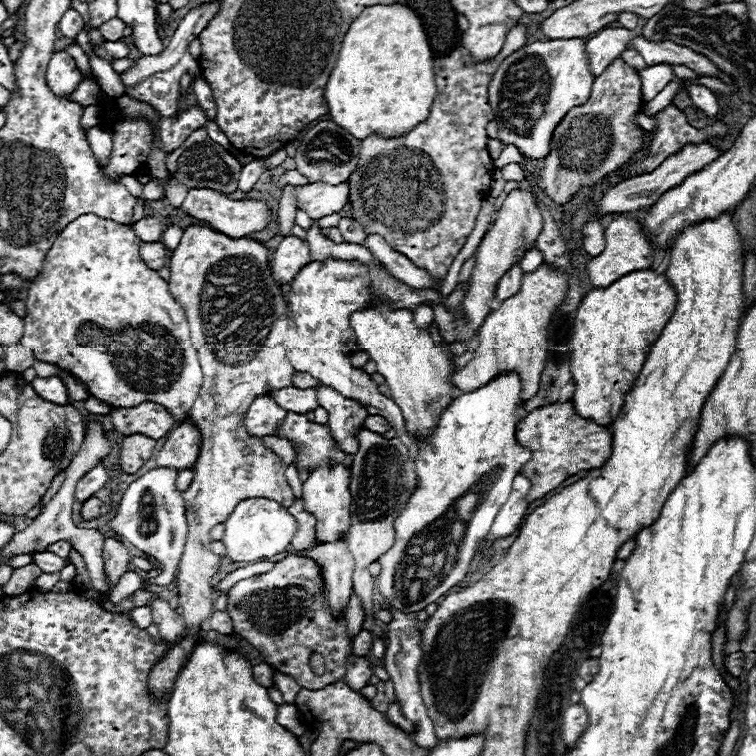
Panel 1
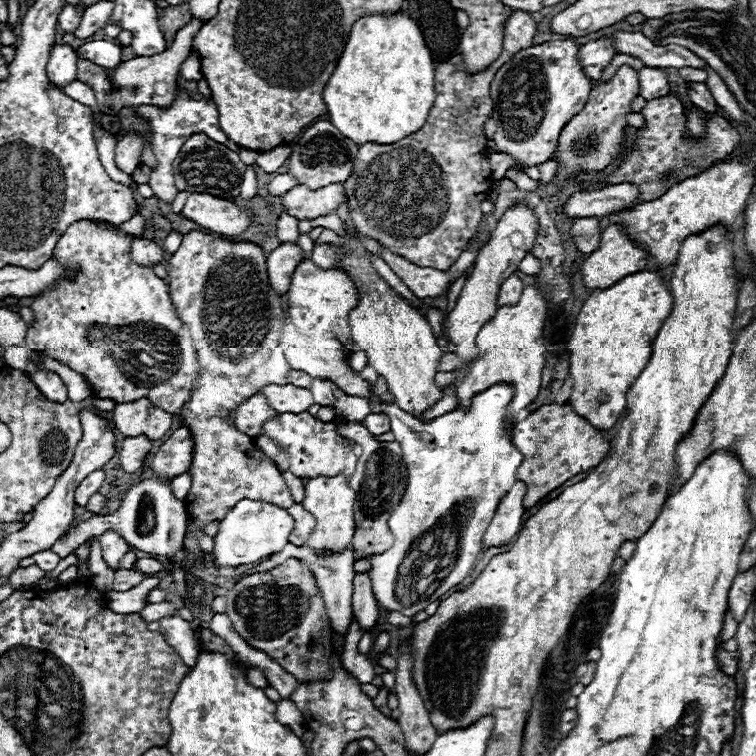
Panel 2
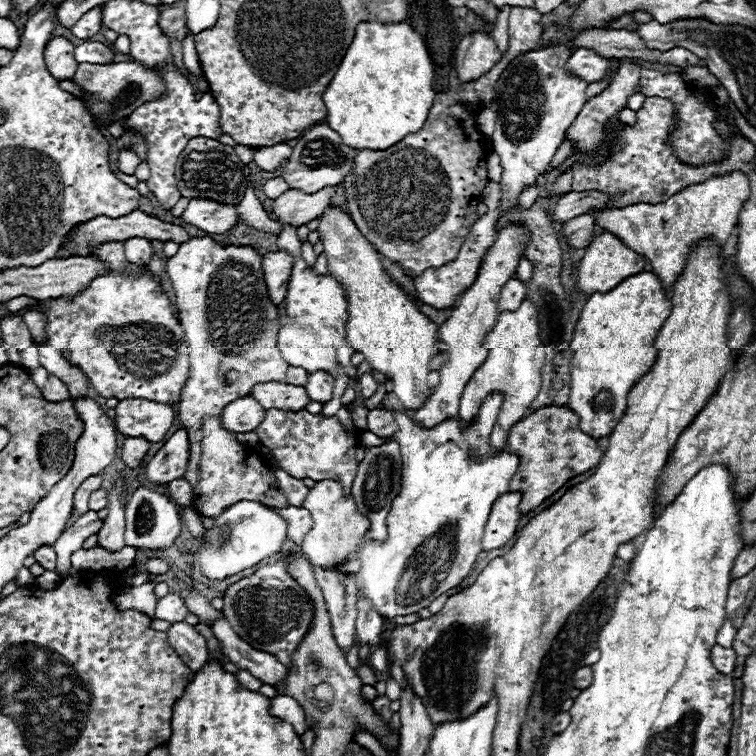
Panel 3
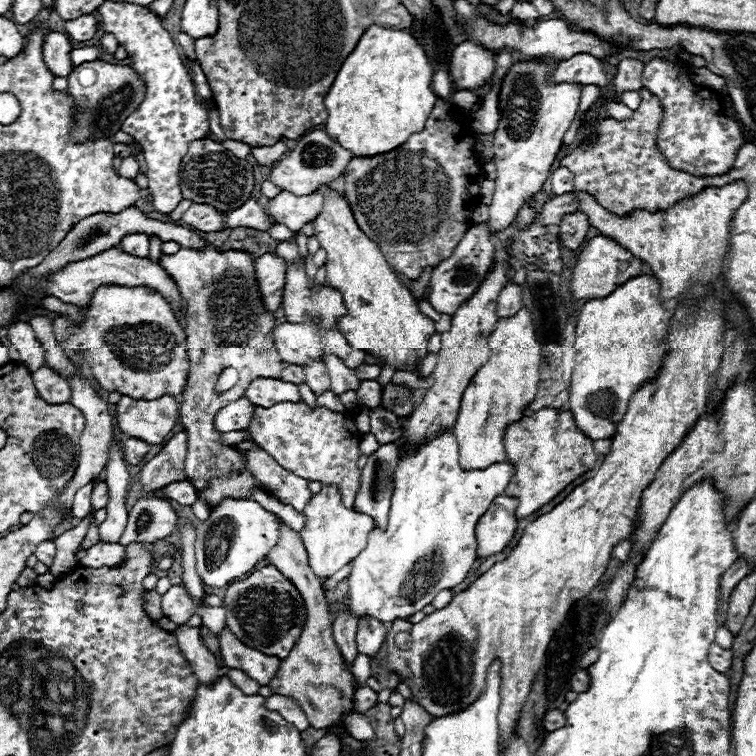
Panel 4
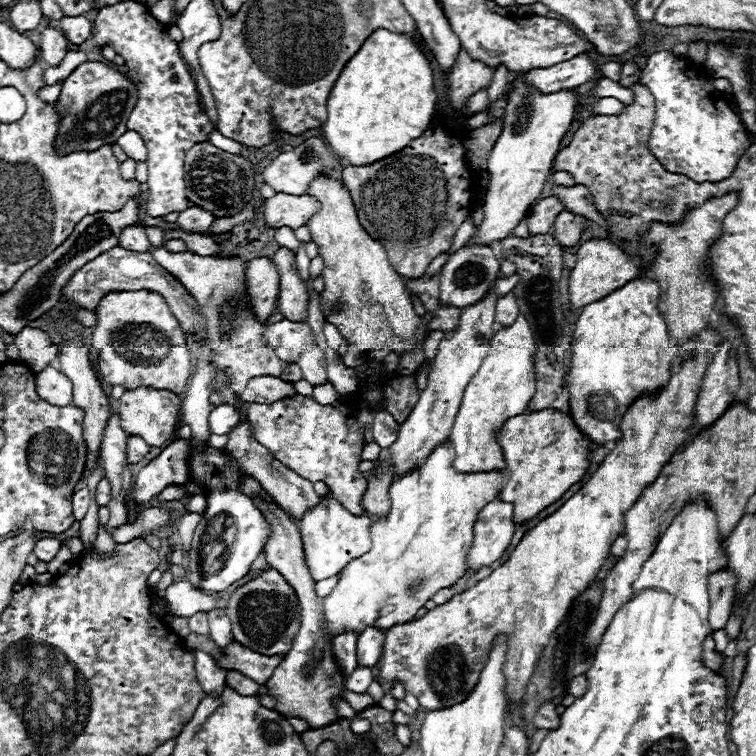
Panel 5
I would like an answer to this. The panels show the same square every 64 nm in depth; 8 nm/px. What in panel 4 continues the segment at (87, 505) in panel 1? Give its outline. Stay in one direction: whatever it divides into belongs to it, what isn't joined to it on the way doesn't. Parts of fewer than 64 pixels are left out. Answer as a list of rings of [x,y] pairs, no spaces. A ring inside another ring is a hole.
[[[100,482],[94,488],[94,492],[90,496],[90,504],[92,504],[92,510],[106,508],[106,504],[108,504],[108,486],[106,486],[106,482]]]

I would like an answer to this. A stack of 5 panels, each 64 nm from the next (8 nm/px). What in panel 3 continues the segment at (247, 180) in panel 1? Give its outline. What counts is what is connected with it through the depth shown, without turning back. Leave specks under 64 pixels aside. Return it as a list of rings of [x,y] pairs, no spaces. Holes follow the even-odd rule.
[[[252,184],[244,190],[244,198],[242,198],[240,206],[238,206],[238,216],[242,218],[244,224],[254,226],[254,228],[258,228],[258,230],[266,230],[266,232],[278,234],[280,228],[282,228],[280,222],[268,218],[268,214],[264,212],[262,204],[258,202],[258,198],[256,198],[256,194],[254,194],[254,186],[252,186]]]

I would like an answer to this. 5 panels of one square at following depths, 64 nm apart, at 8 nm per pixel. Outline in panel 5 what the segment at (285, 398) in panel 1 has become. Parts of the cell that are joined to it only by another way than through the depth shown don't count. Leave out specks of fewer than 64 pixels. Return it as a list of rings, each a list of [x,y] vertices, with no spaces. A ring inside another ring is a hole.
[[[258,376],[246,384],[240,398],[242,402],[276,402],[278,398],[292,398],[294,394],[296,390],[292,382],[274,376]]]

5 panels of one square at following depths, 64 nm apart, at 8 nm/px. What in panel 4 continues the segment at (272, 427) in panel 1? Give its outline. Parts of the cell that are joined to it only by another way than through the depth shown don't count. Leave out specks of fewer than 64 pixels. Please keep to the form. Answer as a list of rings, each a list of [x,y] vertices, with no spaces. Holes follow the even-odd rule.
[[[240,398],[236,402],[230,402],[222,410],[218,410],[216,428],[220,432],[248,430],[252,418],[254,418],[254,404],[248,398]]]

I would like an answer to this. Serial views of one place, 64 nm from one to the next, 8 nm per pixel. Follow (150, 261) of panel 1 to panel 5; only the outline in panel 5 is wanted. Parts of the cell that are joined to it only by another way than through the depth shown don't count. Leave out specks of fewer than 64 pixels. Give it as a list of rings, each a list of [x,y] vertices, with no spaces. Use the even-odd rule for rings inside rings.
[[[128,226],[128,228],[124,228],[124,232],[120,234],[120,242],[118,244],[122,248],[134,250],[134,252],[148,252],[150,250],[148,236],[146,236],[144,228],[140,228],[140,226]]]

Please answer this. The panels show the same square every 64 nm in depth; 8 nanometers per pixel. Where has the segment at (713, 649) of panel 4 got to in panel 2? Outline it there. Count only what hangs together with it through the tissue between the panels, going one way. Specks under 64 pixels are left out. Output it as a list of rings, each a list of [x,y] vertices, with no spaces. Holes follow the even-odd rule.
[[[718,650],[718,654],[716,654],[716,660],[720,662],[720,668],[722,668],[728,676],[734,676],[734,674],[738,672],[738,658],[740,658],[740,652]]]

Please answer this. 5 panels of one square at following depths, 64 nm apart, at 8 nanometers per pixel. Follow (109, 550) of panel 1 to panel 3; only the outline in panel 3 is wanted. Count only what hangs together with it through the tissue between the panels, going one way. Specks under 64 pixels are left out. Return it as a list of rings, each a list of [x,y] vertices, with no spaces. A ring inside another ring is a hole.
[[[118,488],[112,490],[112,494],[108,496],[108,518],[104,520],[102,530],[98,532],[98,546],[116,552],[122,550],[126,546],[124,542],[124,508],[118,500]]]

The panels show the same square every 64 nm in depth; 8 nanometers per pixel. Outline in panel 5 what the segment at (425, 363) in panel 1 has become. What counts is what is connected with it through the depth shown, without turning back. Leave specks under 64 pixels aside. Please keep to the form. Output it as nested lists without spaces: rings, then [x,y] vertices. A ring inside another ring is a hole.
[[[320,176],[312,182],[308,194],[320,200],[320,210],[306,222],[306,226],[324,258],[322,274],[326,286],[322,292],[322,310],[326,320],[340,330],[350,346],[356,348],[388,348],[398,352],[404,346],[410,346],[416,330],[422,326],[422,318],[414,312],[402,276],[390,266],[384,246],[370,238],[360,226],[356,208],[344,184],[328,176]],[[336,300],[342,304],[344,314],[328,310]]]

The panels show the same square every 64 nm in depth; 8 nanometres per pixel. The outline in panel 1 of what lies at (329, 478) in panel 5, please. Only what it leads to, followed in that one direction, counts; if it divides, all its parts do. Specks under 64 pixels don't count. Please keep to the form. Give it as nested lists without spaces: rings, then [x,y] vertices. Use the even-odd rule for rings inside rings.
[[[290,412],[280,426],[280,434],[284,438],[290,438],[292,442],[302,444],[302,452],[298,454],[296,468],[310,472],[316,466],[322,466],[326,460],[342,462],[350,466],[350,454],[342,452],[334,440],[330,438],[328,426],[320,426],[316,422],[308,422],[306,414],[294,414]]]

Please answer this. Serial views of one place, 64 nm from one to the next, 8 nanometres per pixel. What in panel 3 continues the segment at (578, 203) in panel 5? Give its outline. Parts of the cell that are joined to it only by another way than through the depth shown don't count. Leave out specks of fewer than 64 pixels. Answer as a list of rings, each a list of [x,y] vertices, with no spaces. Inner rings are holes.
[[[734,170],[732,174],[712,176],[706,182],[690,184],[660,204],[634,204],[620,210],[606,208],[596,214],[596,224],[616,234],[634,252],[646,256],[654,268],[654,274],[664,282],[664,288],[668,290],[674,286],[678,274],[684,268],[690,244],[714,236],[718,244],[724,246],[748,198],[750,180],[740,170]]]

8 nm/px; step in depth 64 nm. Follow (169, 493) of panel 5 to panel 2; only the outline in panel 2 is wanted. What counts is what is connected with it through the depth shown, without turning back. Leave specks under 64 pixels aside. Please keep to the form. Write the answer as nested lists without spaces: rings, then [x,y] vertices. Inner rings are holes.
[[[186,472],[186,474],[180,474],[180,476],[172,478],[172,484],[170,484],[170,488],[172,488],[174,496],[176,496],[176,498],[180,498],[180,500],[186,500],[186,494],[188,494],[188,490],[190,490],[190,482],[192,482],[192,478],[190,478],[190,472]]]

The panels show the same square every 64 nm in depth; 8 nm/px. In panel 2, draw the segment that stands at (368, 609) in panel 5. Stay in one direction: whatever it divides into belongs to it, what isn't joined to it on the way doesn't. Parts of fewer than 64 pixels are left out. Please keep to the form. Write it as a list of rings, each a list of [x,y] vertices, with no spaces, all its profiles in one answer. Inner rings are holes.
[[[294,326],[284,328],[280,348],[294,370],[302,370],[312,378],[330,380],[344,394],[370,400],[372,412],[382,412],[390,418],[392,432],[404,452],[408,486],[404,498],[388,520],[394,544],[386,552],[370,558],[370,580],[374,596],[382,608],[414,616],[468,576],[482,550],[480,542],[496,514],[498,502],[516,482],[516,470],[524,458],[512,444],[514,424],[508,428],[504,426],[508,404],[516,396],[516,388],[506,382],[494,384],[472,396],[468,408],[458,406],[456,410],[422,424],[394,402],[376,402],[370,384],[360,372],[346,364],[340,352],[302,336]]]

